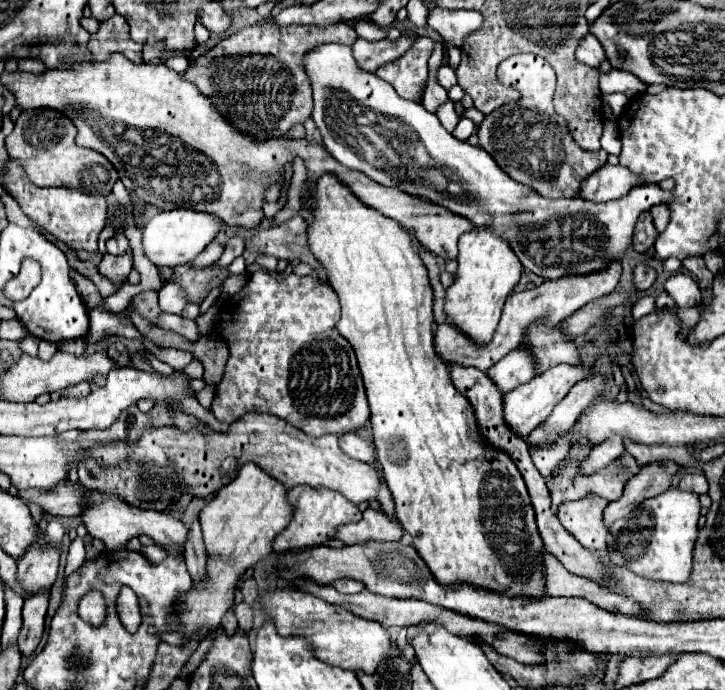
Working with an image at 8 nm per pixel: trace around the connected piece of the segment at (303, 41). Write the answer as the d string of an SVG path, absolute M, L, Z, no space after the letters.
M346 22L330 24L326 28L250 26L224 38L206 54L190 62L182 76L210 98L214 108L232 124L232 128L264 142L286 136L294 124L304 124L310 118L312 88L302 68L304 52L324 42L354 44L354 40L354 26Z

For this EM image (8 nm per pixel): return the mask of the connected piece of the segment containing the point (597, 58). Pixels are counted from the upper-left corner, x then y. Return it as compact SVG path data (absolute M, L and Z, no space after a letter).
M584 36L578 50L576 50L576 58L582 62L582 64L588 64L588 66L594 66L598 68L604 60L606 60L606 52L602 48L602 44L592 36Z

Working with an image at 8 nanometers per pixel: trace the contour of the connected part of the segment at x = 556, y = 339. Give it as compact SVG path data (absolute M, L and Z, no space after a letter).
M534 324L522 344L532 346L532 352L536 358L536 374L560 362L578 364L578 350L574 342L566 340L558 332L558 328L546 328L542 324Z

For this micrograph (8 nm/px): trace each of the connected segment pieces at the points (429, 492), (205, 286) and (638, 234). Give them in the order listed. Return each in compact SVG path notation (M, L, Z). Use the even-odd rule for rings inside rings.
M322 174L316 180L316 190L310 192L308 190L308 214L310 214L310 222L308 222L308 246L310 252L320 260L320 264L326 270L328 276L328 284L332 286L332 290L336 292L340 306L342 306L342 316L336 324L338 332L350 342L350 346L356 352L358 358L358 366L364 378L364 386L366 386L366 394L368 394L368 404L370 404L370 412L372 412L372 432L374 432L374 444L376 444L376 458L378 464L382 466L384 472L384 480L392 492L394 504L396 504L396 518L402 524L402 528L412 536L412 544L414 548L418 548L418 554L422 556L422 560L426 560L426 564L430 566L430 572L436 576L436 580L442 584L460 584L460 582L468 582L474 586L482 586L482 588L490 588L496 590L500 594L506 596L544 596L544 580L542 580L542 538L538 534L536 528L536 520L534 520L534 508L530 502L530 494L526 490L526 484L522 480L522 474L518 472L516 464L512 462L512 458L504 452L494 448L492 444L488 446L486 438L480 434L476 416L474 416L474 408L472 404L468 404L466 396L462 396L462 392L458 392L450 380L450 370L448 364L436 354L434 348L434 316L432 316L432 286L428 282L428 274L426 274L426 266L422 264L418 252L412 246L412 238L410 234L392 218L382 216L376 208L370 208L366 204L360 204L360 200L350 192L350 188L340 182L334 174Z
M176 266L176 276L174 282L184 286L188 302L202 302L206 294L218 286L226 278L226 270L216 270L214 266L208 268L190 268L190 266Z
M646 210L646 212L642 212L642 216L640 216L638 222L636 222L632 248L634 248L636 252L644 252L644 250L648 250L648 248L654 244L656 236L658 236L658 232L656 232L656 228L654 228L654 224L652 224L652 216L650 216L650 212Z

